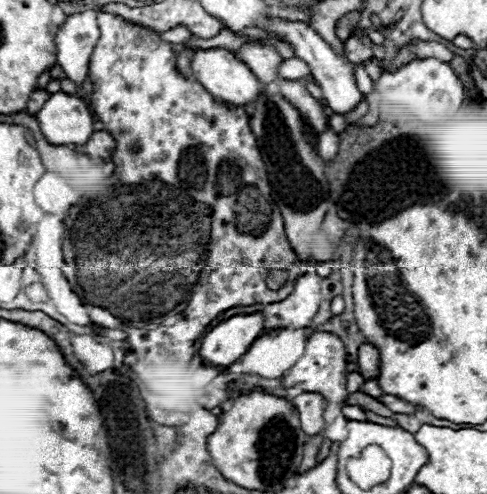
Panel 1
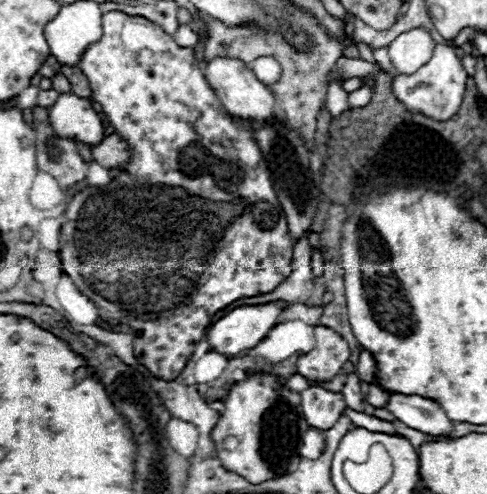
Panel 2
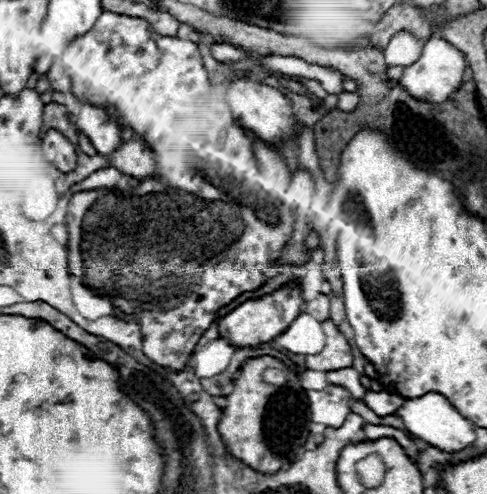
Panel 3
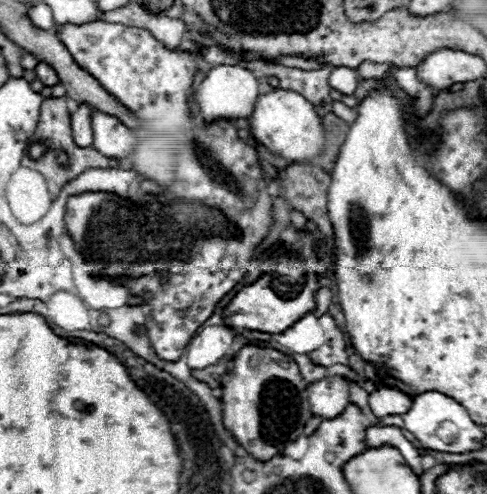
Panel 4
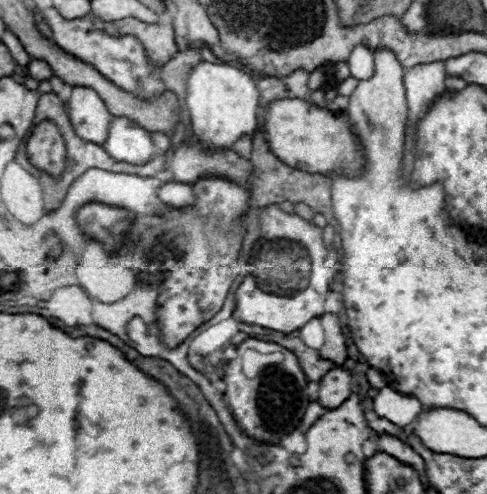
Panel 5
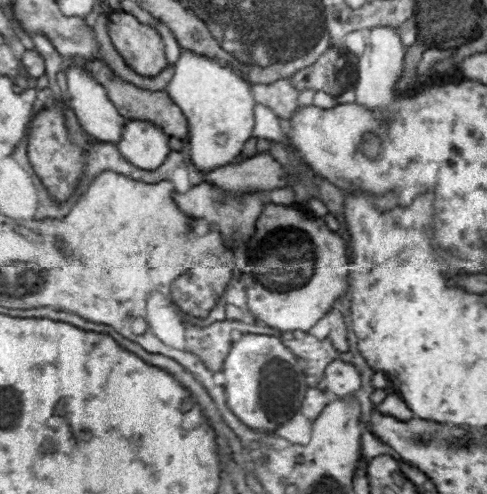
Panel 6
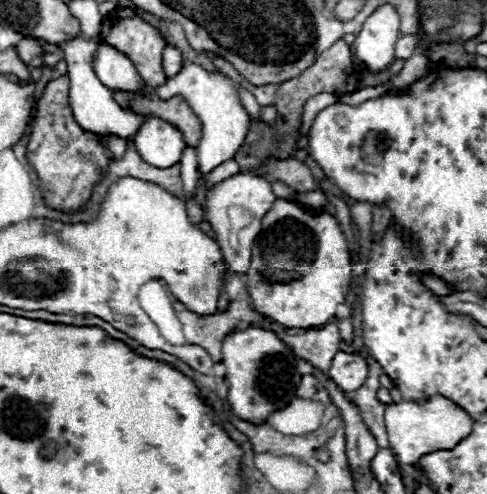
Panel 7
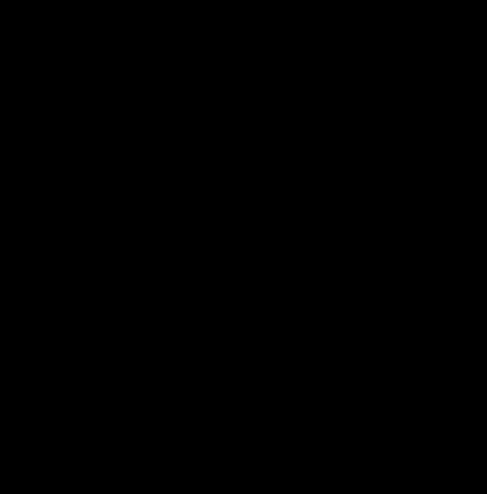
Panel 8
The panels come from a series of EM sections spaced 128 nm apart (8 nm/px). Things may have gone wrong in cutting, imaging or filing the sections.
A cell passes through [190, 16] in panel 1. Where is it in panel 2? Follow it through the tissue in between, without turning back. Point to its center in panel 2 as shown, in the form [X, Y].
[164, 14]

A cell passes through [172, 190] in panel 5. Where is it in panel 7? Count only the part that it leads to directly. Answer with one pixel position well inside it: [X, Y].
[234, 208]

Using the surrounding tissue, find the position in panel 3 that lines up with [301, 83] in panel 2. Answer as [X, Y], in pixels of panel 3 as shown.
[297, 81]

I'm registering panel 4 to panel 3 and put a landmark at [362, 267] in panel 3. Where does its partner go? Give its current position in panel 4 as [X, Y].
[358, 266]

